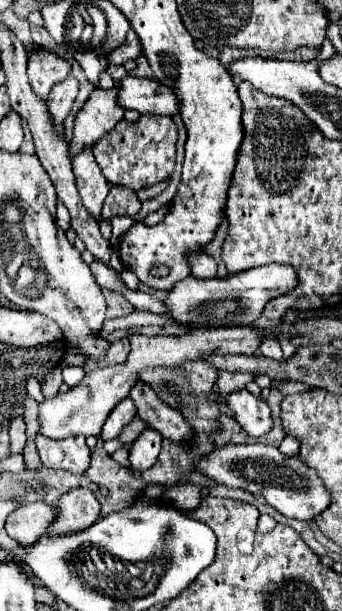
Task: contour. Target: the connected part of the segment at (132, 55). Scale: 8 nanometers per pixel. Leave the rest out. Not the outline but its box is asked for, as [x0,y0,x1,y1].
[110,30,142,64]

